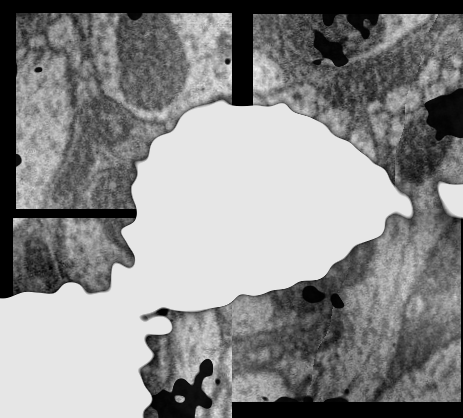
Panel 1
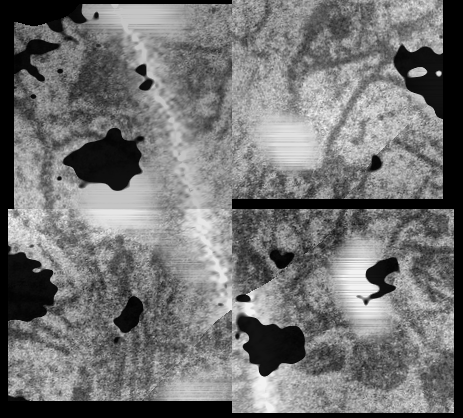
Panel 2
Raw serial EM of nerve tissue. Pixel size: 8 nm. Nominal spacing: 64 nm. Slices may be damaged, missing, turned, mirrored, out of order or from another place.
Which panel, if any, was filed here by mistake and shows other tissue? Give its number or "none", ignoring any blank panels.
none

